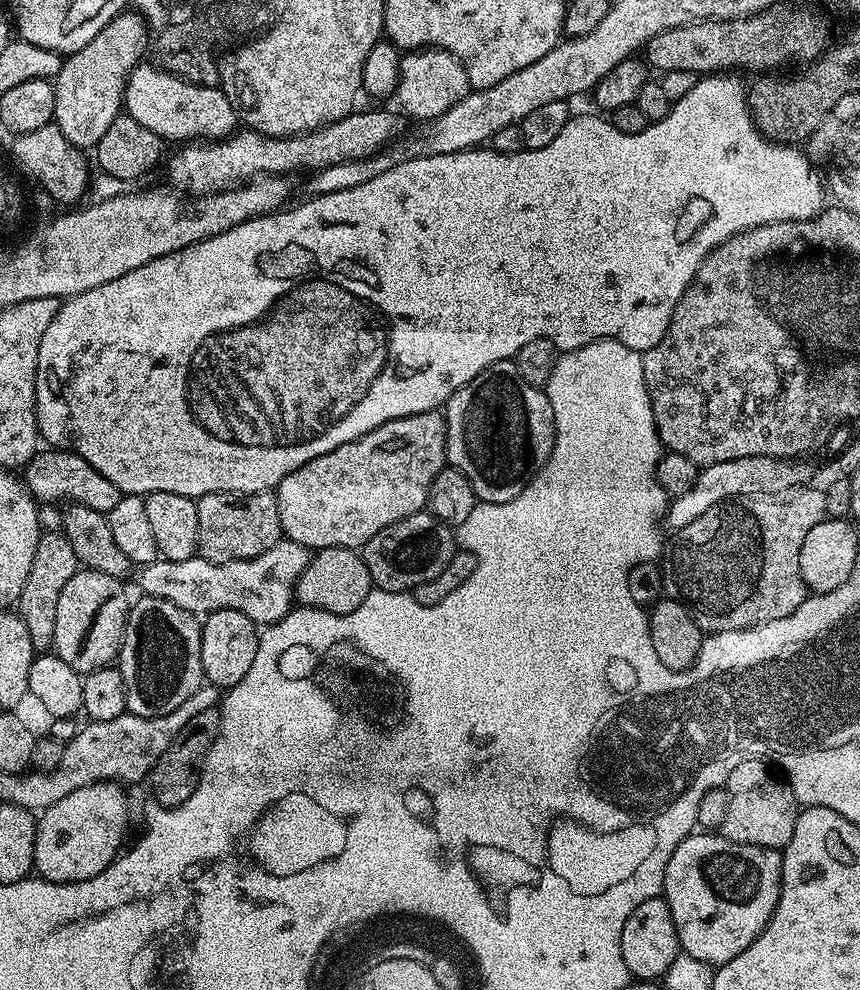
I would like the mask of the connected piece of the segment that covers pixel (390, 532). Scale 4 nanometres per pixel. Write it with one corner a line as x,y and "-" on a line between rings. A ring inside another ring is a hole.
425,510
402,518
374,534
364,543
362,555
370,570
373,585
382,592
411,593
412,589
430,582
446,570
446,562
458,550
453,529
444,521

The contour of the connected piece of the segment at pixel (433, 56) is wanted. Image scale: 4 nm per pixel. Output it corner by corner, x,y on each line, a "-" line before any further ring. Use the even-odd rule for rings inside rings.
422,48
408,50
401,55
396,102
408,115
420,118
422,122
436,119
469,91
465,70
451,52
443,52
441,48

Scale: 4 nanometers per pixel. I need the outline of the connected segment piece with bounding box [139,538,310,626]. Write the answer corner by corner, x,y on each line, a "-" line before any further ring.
282,538
254,559
211,563
199,556
182,562
158,558
139,572
140,589
145,595
166,598
195,616
205,616
218,609
236,609
258,626
267,626
290,613
296,591
296,579
306,570
310,549
293,540

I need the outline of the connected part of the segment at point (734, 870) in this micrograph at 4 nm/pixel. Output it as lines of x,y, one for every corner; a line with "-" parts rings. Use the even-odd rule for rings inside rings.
720,834
700,835
688,836
674,850
662,896
670,906
683,955
719,966
738,958
772,921
780,901
782,856
775,848
735,844

